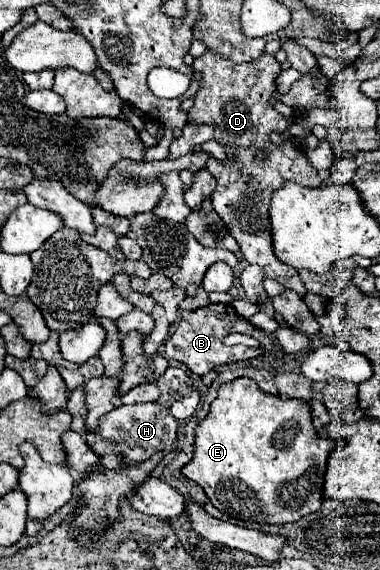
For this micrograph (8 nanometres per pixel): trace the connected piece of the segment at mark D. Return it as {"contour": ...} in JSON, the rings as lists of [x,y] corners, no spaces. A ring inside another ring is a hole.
{"contour":[[[207,50],[201,58],[193,62],[193,70],[201,76],[201,88],[193,98],[193,108],[187,112],[187,122],[197,126],[213,126],[213,138],[223,144],[227,154],[225,160],[217,160],[215,156],[209,156],[207,160],[207,170],[217,180],[217,188],[211,194],[213,210],[225,222],[229,234],[237,240],[239,252],[247,262],[259,264],[267,278],[273,278],[285,288],[291,288],[297,294],[305,296],[307,290],[297,270],[277,260],[277,256],[273,254],[269,204],[273,190],[287,180],[297,180],[305,188],[317,188],[321,186],[321,180],[317,176],[317,170],[311,166],[307,154],[291,140],[283,140],[283,144],[279,146],[271,142],[273,132],[281,134],[291,126],[291,118],[285,118],[271,104],[271,94],[277,90],[275,78],[279,76],[281,66],[269,54],[261,54],[261,58],[247,64],[233,64],[219,54]],[[259,154],[265,154],[265,158],[259,158]]]}

